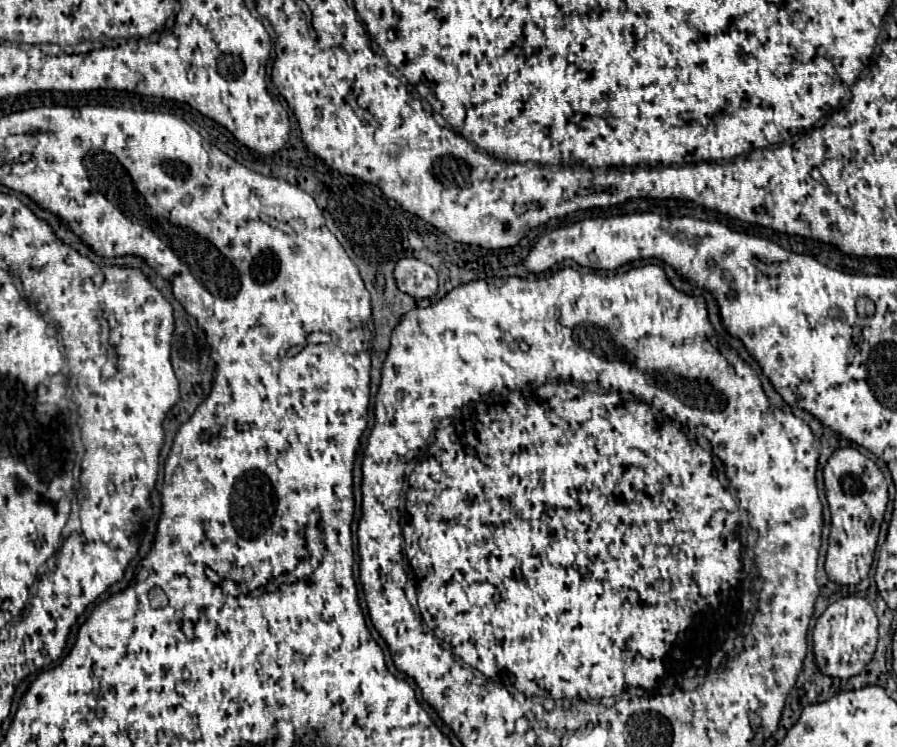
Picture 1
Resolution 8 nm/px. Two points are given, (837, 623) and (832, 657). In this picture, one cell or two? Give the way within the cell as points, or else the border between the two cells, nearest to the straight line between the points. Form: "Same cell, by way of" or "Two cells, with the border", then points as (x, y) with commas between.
Same cell, by way of (833, 656)

